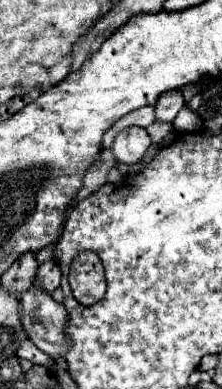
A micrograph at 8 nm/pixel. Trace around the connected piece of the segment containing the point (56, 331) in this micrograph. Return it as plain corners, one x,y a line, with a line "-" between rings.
30,287
20,301
20,323
28,339
46,355
62,357
62,351
70,347
64,337
64,305
56,303
46,291
34,291
34,287

